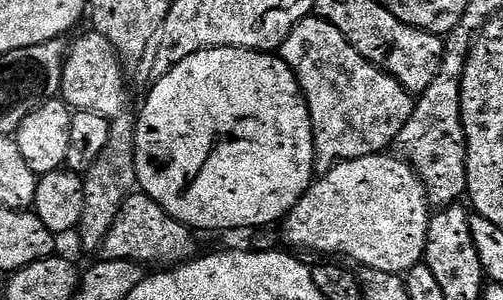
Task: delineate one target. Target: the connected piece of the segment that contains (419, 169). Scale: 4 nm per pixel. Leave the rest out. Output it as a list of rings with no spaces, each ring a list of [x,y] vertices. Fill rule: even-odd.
[[[457,23],[446,35],[443,62],[433,84],[429,84],[424,94],[418,95],[409,120],[397,139],[398,153],[410,162],[427,187],[428,199],[439,208],[458,203],[467,193],[467,137],[463,131],[459,100],[463,92],[463,69],[467,67],[467,55],[472,50],[473,35]]]

